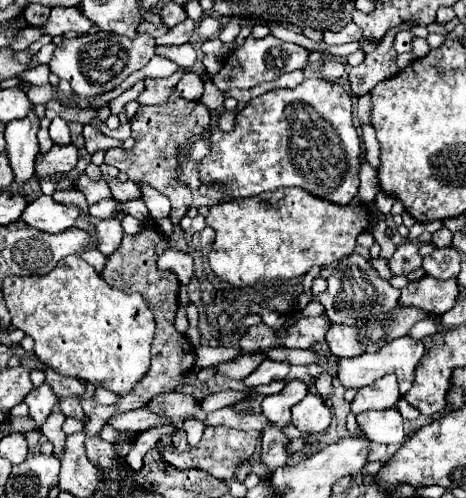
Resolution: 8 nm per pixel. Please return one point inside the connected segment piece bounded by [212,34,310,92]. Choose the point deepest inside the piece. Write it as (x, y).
(257, 61)

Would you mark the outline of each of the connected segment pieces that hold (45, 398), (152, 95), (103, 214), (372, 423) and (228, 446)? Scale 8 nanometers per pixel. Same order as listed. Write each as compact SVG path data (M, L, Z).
M42 384L40 388L34 388L28 398L24 400L30 408L30 418L34 420L34 430L40 432L46 418L52 414L54 406L60 402L60 398L50 390L48 384Z
M179 69L174 72L170 78L160 78L160 80L150 80L146 78L146 88L144 92L138 96L140 104L154 104L160 106L170 98L170 92L174 90L178 78L182 78L186 71Z
M102 200L102 202L94 204L94 206L90 206L88 212L90 212L90 216L102 220L102 218L108 218L114 212L114 208L116 208L116 200Z
M396 408L388 410L368 410L356 416L360 430L366 434L368 440L378 444L402 444L404 430L402 430L402 416Z
M206 426L198 446L190 446L188 440L186 440L184 428L178 428L170 434L170 444L164 444L160 440L156 450L162 452L164 460L168 460L176 468L200 468L200 470L206 470L208 474L212 474L218 480L230 482L230 480L234 480L240 462L252 456L260 436L262 436L262 432L256 432L256 430L244 432L244 430L234 430L234 428L228 428L228 426Z

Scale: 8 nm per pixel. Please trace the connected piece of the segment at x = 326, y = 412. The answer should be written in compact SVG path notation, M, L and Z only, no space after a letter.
M306 394L292 408L292 424L302 432L324 432L330 424L330 408L324 404L320 396Z

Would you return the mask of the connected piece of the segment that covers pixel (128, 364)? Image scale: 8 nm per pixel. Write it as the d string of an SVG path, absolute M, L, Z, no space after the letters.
M72 254L46 276L8 276L2 284L12 326L34 338L34 354L62 376L84 378L114 394L128 394L150 368L154 320L140 294L126 294L104 284L102 276Z

